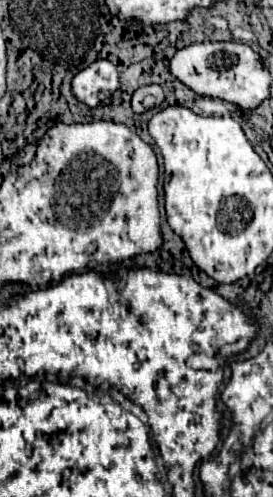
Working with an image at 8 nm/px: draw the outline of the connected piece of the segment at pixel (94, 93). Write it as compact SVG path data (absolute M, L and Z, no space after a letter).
M106 59L92 63L90 67L82 69L72 79L74 97L90 109L94 109L98 103L106 101L116 89L118 89L118 71Z

